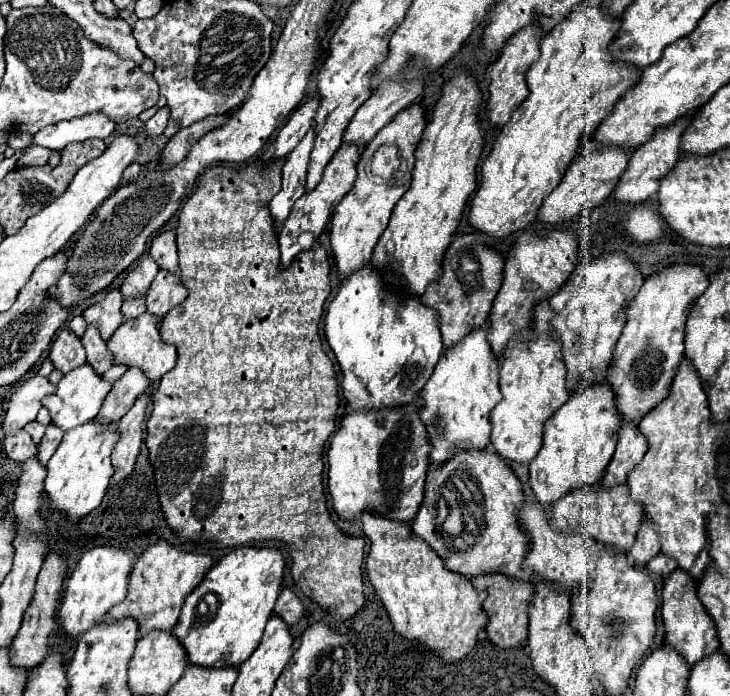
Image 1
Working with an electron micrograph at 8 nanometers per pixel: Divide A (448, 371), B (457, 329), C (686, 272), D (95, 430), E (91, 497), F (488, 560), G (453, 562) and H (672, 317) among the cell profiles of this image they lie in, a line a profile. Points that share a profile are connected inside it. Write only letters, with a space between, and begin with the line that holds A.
A
B
C H
D E
F G

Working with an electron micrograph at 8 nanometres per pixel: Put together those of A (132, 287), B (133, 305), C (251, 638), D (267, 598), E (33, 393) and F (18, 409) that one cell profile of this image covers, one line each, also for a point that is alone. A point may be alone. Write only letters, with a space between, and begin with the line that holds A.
A
B
C D
E F

